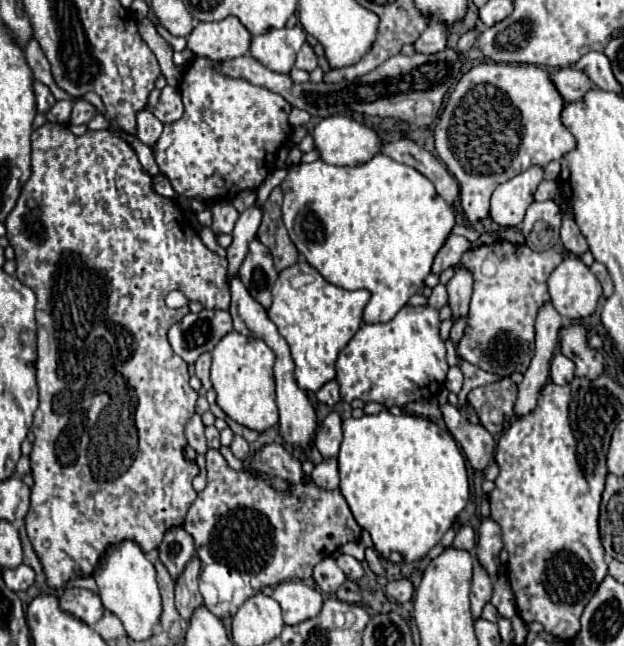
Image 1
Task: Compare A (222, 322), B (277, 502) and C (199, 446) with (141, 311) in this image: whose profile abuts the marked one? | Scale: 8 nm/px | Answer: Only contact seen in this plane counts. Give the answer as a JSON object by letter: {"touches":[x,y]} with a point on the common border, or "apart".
{"A":{"touches":[170,344]},"B":{"touches":[188,508]},"C":{"touches":[185,427]}}

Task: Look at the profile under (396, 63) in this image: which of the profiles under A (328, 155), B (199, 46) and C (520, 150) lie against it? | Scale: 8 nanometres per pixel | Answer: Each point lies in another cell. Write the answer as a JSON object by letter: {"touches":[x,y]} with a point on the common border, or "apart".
{"A":{"touches":[336,114]},"B":{"touches":[232,58]},"C":{"touches":[456,84]}}

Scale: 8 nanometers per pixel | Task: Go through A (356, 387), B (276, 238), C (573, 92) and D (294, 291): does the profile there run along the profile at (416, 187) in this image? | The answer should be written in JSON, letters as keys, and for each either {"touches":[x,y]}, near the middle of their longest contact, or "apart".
{"A":{"touches":[389,319]},"B":{"touches":[285,225]},"C":"apart","D":{"touches":[340,286]}}

